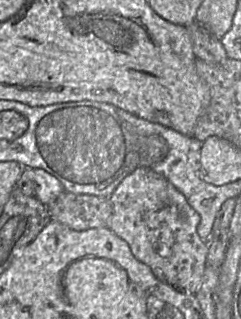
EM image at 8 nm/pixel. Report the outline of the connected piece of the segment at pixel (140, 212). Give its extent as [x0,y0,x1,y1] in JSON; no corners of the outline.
[106,167,208,294]

